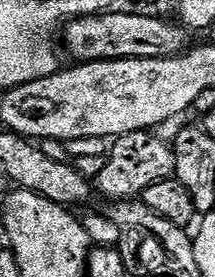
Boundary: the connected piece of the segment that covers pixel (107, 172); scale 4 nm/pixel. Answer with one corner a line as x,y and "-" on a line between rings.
138,131
120,135
110,144
102,160
103,168
100,169
99,176
93,179
98,194
100,191
107,201
135,201
142,197
145,189
149,189
149,185
157,185
157,181
174,176
174,146
168,140
166,143
155,135
158,134
151,131

